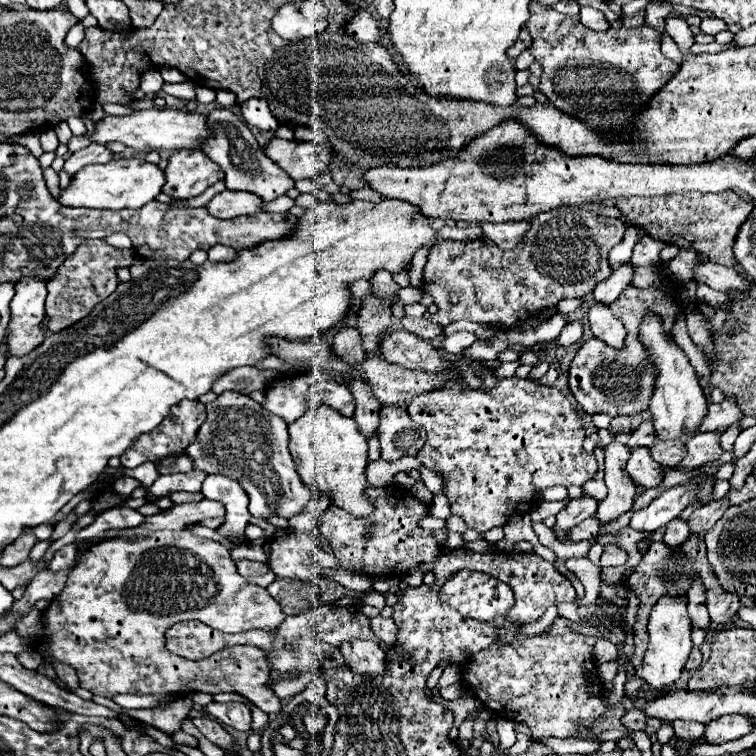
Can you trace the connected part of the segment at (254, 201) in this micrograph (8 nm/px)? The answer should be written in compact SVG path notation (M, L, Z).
M224 190L220 192L216 198L210 200L208 210L212 212L212 216L222 214L218 218L222 220L230 220L236 216L248 216L248 214L256 214L262 212L262 198L252 194L252 192L234 192L234 190Z

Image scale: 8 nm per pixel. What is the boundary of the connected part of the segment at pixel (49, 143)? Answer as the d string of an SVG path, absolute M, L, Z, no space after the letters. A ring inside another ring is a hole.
M48 128L48 130L44 130L42 132L42 136L40 136L40 142L42 142L42 148L44 148L44 152L54 152L56 148L58 148L58 138L56 138L56 132L52 130L52 128Z

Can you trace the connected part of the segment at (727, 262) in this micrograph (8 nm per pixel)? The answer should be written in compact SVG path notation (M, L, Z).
M681 192L666 196L654 197L618 197L616 206L624 214L626 224L638 224L656 240L666 244L674 244L678 248L696 250L708 256L708 260L718 262L722 266L736 266L732 254L732 240L740 224L746 220L748 212L752 212L754 204L738 196L736 192L720 192L720 194Z

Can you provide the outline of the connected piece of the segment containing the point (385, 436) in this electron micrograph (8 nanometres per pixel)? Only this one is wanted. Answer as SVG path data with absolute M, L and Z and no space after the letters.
M382 406L378 436L382 446L382 460L386 462L394 462L404 456L416 458L426 444L424 428L412 422L406 408Z

